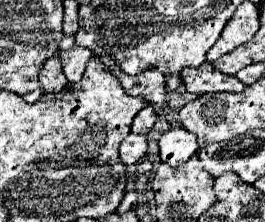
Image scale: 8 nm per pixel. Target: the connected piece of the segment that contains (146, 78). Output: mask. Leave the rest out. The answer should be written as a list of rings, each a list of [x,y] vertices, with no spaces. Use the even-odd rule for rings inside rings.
[[[100,56],[98,60],[120,80],[120,84],[128,96],[144,98],[144,102],[148,102],[148,104],[164,104],[166,102],[166,80],[158,70],[148,70],[138,76],[128,76],[118,66],[108,66],[104,62],[104,56]]]

